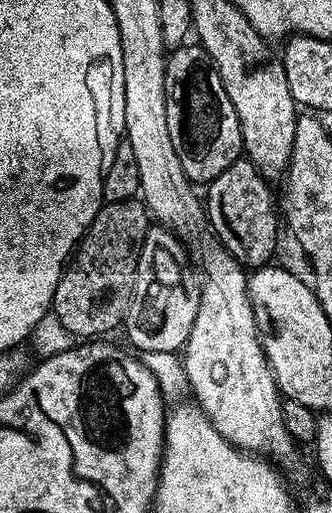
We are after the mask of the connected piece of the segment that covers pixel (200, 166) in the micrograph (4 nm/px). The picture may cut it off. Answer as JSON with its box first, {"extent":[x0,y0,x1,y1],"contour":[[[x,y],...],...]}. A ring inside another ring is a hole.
{"extent":[165,43,243,183],"contour":[[[187,43],[170,50],[165,75],[165,119],[169,125],[169,139],[173,143],[173,151],[177,151],[177,159],[181,159],[181,171],[185,171],[192,183],[209,183],[217,179],[217,175],[221,175],[225,167],[240,160],[243,153],[243,136],[237,111],[233,103],[229,103],[229,95],[225,95],[225,87],[215,66],[211,64],[211,58],[198,43]]]}

